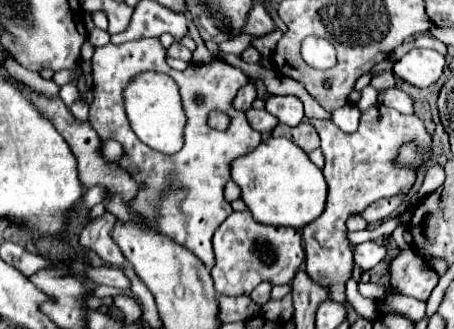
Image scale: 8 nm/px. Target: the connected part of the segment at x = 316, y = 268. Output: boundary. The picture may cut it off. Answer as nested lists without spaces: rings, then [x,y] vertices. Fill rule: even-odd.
[[[373,105],[367,111],[363,111],[361,125],[359,125],[359,129],[355,133],[341,131],[331,119],[309,119],[309,123],[317,129],[317,133],[321,137],[321,151],[325,155],[323,175],[325,175],[325,181],[327,181],[327,187],[329,187],[329,195],[327,195],[325,211],[315,221],[307,223],[301,229],[303,243],[305,243],[305,253],[307,253],[307,261],[305,263],[307,263],[309,277],[315,279],[319,285],[329,287],[333,301],[345,303],[345,281],[351,277],[351,269],[353,269],[353,253],[349,249],[347,227],[345,227],[347,219],[351,215],[361,215],[377,199],[391,197],[391,195],[397,195],[397,193],[407,193],[413,187],[413,183],[415,183],[415,173],[409,167],[393,165],[397,149],[405,141],[417,141],[421,147],[429,147],[431,145],[431,135],[425,131],[423,121],[417,119],[415,115],[397,113],[395,109],[389,109],[385,105]]]

